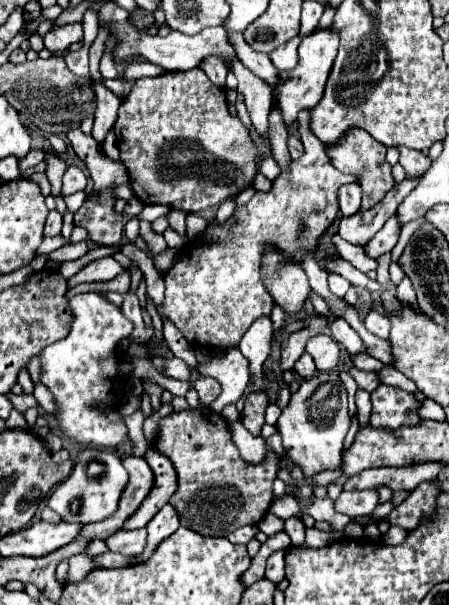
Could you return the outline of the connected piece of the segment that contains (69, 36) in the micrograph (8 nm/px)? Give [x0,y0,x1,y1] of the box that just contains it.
[43,22,83,52]

